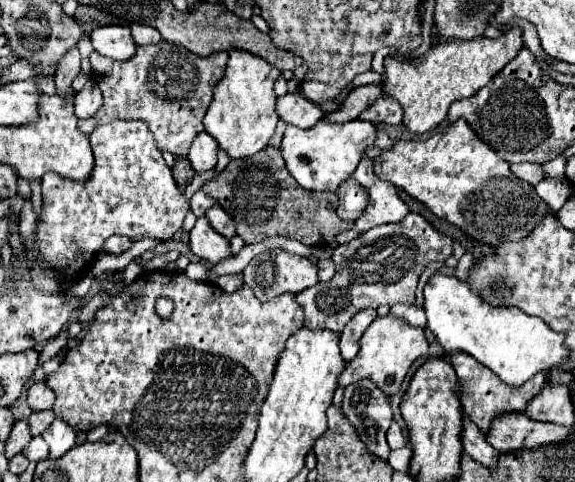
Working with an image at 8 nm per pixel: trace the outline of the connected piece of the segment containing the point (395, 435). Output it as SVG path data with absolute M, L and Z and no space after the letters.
M392 423L392 425L390 425L386 439L388 439L388 445L390 445L390 449L392 449L392 451L394 451L394 449L400 449L400 447L404 447L404 445L406 445L406 439L404 439L402 429L400 429L400 425L398 425L398 423Z

